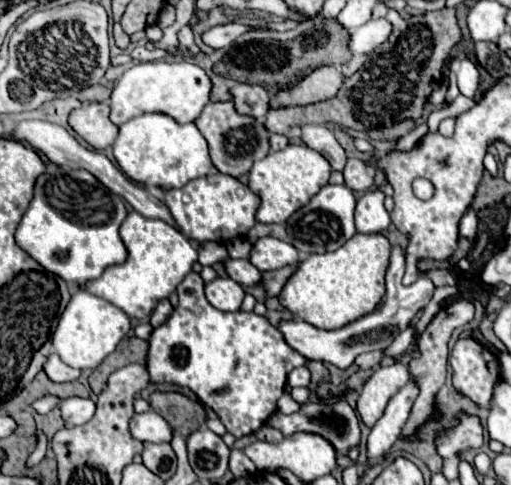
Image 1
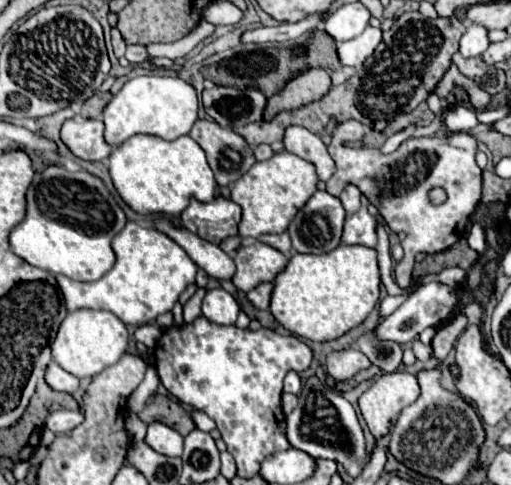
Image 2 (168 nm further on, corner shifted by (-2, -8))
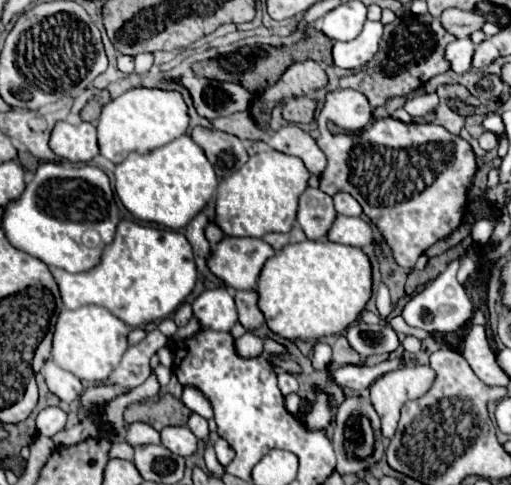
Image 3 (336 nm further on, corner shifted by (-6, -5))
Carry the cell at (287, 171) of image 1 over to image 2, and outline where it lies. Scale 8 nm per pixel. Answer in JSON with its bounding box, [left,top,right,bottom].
[231,153,319,237]

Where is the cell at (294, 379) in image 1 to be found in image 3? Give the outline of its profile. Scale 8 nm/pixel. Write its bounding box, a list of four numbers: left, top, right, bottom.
[277,370,299,396]

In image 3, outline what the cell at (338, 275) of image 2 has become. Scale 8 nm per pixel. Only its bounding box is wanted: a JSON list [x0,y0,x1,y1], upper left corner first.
[257,242,371,340]

